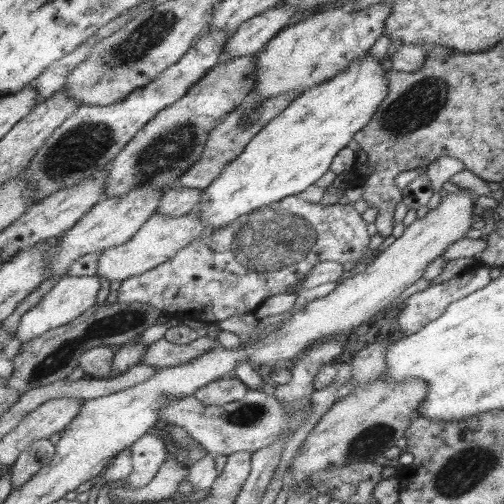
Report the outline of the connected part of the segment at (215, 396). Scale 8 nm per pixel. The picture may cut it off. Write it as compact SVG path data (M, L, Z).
M231 375L200 387L194 396L205 406L222 406L240 400L248 390L249 388L237 376Z

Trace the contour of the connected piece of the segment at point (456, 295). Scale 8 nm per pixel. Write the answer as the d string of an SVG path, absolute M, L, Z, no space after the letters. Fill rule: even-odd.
M474 263L463 272L455 275L450 281L432 285L426 288L426 290L422 290L422 292L412 294L404 301L405 305L398 315L398 326L402 328L402 335L410 335L418 332L429 322L436 320L454 300L466 298L466 296L486 287L491 282L490 270L491 266Z

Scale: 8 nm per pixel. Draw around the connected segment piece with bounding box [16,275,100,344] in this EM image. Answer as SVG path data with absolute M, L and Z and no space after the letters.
M65 276L62 277L52 290L46 293L41 300L32 306L20 319L16 331L21 344L34 340L34 337L44 334L51 328L68 324L72 319L77 319L80 314L87 311L96 302L96 294L100 286L97 284L96 276Z

